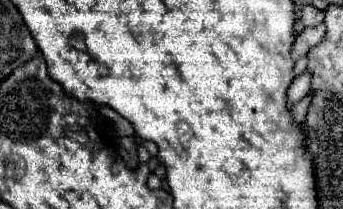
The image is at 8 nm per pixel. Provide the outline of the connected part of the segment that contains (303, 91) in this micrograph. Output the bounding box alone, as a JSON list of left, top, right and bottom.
[288,70,312,104]

